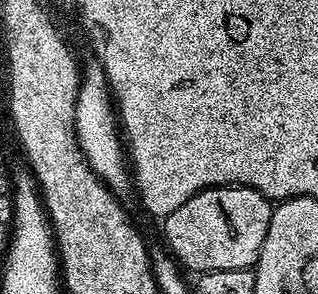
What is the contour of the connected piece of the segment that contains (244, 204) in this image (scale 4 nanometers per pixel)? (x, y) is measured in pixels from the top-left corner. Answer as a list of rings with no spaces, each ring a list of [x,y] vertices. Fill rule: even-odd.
[[[226,186],[224,188],[204,188],[199,194],[187,198],[179,210],[164,217],[165,240],[169,243],[168,251],[182,265],[194,268],[194,273],[214,272],[215,270],[252,269],[257,263],[263,238],[267,238],[267,226],[273,217],[274,205],[263,194],[253,188]]]

